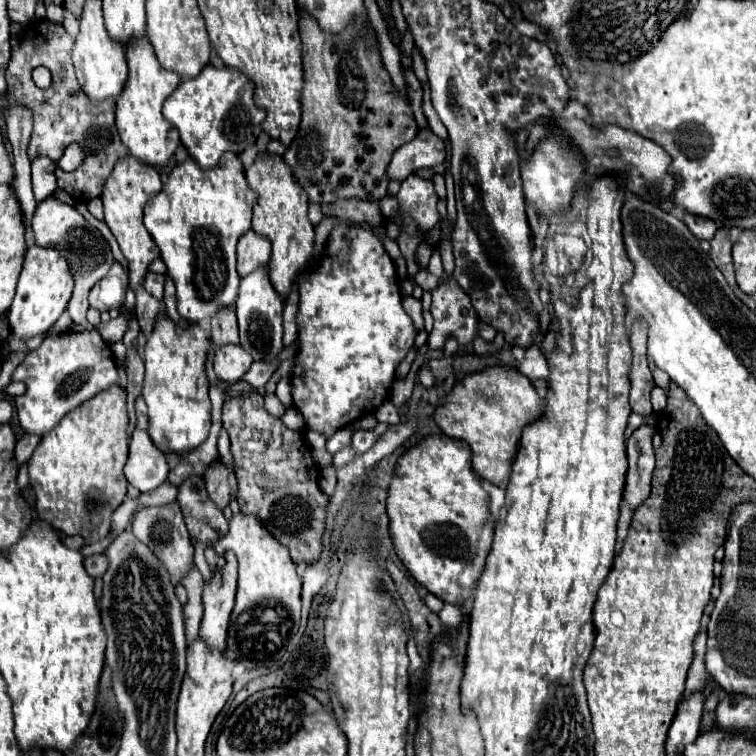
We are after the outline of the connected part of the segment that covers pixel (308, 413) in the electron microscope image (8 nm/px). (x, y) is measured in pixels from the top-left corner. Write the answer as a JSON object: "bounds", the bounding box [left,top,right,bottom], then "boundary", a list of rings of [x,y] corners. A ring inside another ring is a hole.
{"bounds":[292,200,416,436],"boundary":[[[344,200],[344,202],[336,202],[336,204],[330,204],[330,206],[324,206],[322,212],[326,216],[338,216],[342,222],[330,232],[328,236],[328,242],[326,242],[326,250],[324,250],[324,258],[320,262],[320,266],[306,278],[302,278],[298,282],[298,292],[300,292],[300,308],[298,308],[298,356],[296,356],[296,366],[294,366],[294,372],[292,372],[292,396],[294,396],[294,406],[302,412],[304,420],[306,420],[306,428],[308,430],[316,430],[316,432],[322,432],[326,436],[334,434],[336,430],[340,430],[342,426],[350,424],[350,422],[356,422],[364,416],[370,416],[372,412],[376,412],[386,400],[390,400],[390,394],[392,394],[392,386],[394,386],[394,380],[396,380],[396,368],[398,364],[404,360],[404,356],[408,354],[408,350],[414,346],[414,338],[416,338],[416,328],[412,324],[412,318],[404,312],[402,308],[402,296],[400,296],[400,282],[398,282],[398,274],[396,274],[396,266],[392,262],[392,258],[388,256],[388,252],[384,250],[382,246],[382,240],[378,234],[384,234],[384,226],[386,226],[386,220],[384,216],[380,214],[380,208],[378,208],[378,202],[360,202],[360,200]],[[348,220],[354,220],[356,226],[348,226]],[[358,222],[370,222],[376,232],[366,232],[358,226]]]}

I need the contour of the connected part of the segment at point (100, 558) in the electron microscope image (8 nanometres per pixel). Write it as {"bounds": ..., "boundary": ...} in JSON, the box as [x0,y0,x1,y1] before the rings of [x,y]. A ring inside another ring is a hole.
{"bounds":[84,554,108,578],"boundary":[[[96,554],[96,556],[90,556],[84,560],[84,568],[92,578],[100,578],[108,568],[108,560],[104,554]]]}

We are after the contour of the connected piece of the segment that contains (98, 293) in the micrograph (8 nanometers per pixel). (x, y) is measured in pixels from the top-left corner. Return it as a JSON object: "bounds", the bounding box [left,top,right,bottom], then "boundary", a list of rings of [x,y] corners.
{"bounds":[88,262,128,312],"boundary":[[[114,262],[110,272],[91,288],[88,294],[90,307],[100,312],[120,309],[124,303],[126,286],[128,270],[120,262]]]}

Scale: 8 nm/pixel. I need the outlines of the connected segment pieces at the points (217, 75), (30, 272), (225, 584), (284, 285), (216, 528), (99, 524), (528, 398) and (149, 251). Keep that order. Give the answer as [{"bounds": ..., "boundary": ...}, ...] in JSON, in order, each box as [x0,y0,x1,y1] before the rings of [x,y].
[{"bounds":[164,66,264,170],"boundary":[[[206,66],[196,78],[180,82],[172,96],[164,102],[164,118],[180,132],[180,140],[188,154],[202,170],[214,168],[226,152],[240,154],[250,148],[264,120],[264,110],[252,100],[252,84],[246,76],[232,68]]]},{"bounds":[8,246,74,342],"boundary":[[[32,246],[26,250],[22,274],[18,280],[16,296],[8,312],[8,324],[10,334],[22,342],[28,342],[30,338],[38,334],[46,334],[50,326],[60,318],[60,314],[66,310],[66,304],[72,296],[74,278],[66,264],[66,260],[52,248],[40,248]]]},{"bounds":[200,552,236,652],"boundary":[[[226,552],[226,566],[220,572],[214,572],[214,578],[208,586],[204,586],[202,602],[204,602],[204,618],[200,624],[200,638],[212,650],[226,652],[226,632],[230,614],[234,608],[236,596],[236,558],[232,552]]]},{"bounds":[246,152,314,300],"boundary":[[[262,152],[254,164],[246,170],[246,180],[256,192],[252,230],[266,236],[272,242],[272,258],[268,264],[268,276],[274,290],[286,300],[292,292],[294,278],[308,264],[314,252],[314,226],[308,220],[308,196],[294,180],[290,168],[284,164],[282,156]]]},{"bounds":[178,478,228,542],"boundary":[[[188,478],[180,486],[178,502],[184,510],[188,532],[194,540],[214,542],[220,538],[218,532],[228,532],[226,518],[208,498],[202,478]]]},{"bounds":[28,384,128,544],"boundary":[[[116,384],[66,414],[60,426],[40,440],[28,460],[28,476],[36,492],[36,510],[44,522],[68,536],[82,536],[86,544],[98,542],[110,532],[110,516],[126,498],[128,486],[124,478],[126,426],[126,392]]]},{"bounds":[434,368,544,486],"boundary":[[[486,368],[462,378],[452,388],[448,404],[434,412],[434,420],[446,436],[468,442],[476,474],[494,486],[504,486],[510,480],[522,430],[542,416],[544,400],[536,394],[532,382],[512,368]]]},{"bounds":[100,156,162,290],"boundary":[[[124,156],[122,160],[116,162],[112,174],[108,176],[108,180],[104,184],[102,196],[100,196],[104,202],[104,220],[106,220],[108,228],[112,230],[114,238],[118,240],[124,258],[128,260],[132,290],[142,286],[144,276],[148,272],[148,264],[160,256],[158,246],[154,244],[152,236],[148,234],[148,230],[142,224],[142,214],[144,214],[146,202],[152,200],[152,196],[156,196],[160,190],[162,190],[160,174],[154,168],[144,166],[142,162],[138,162],[132,156]]]}]

